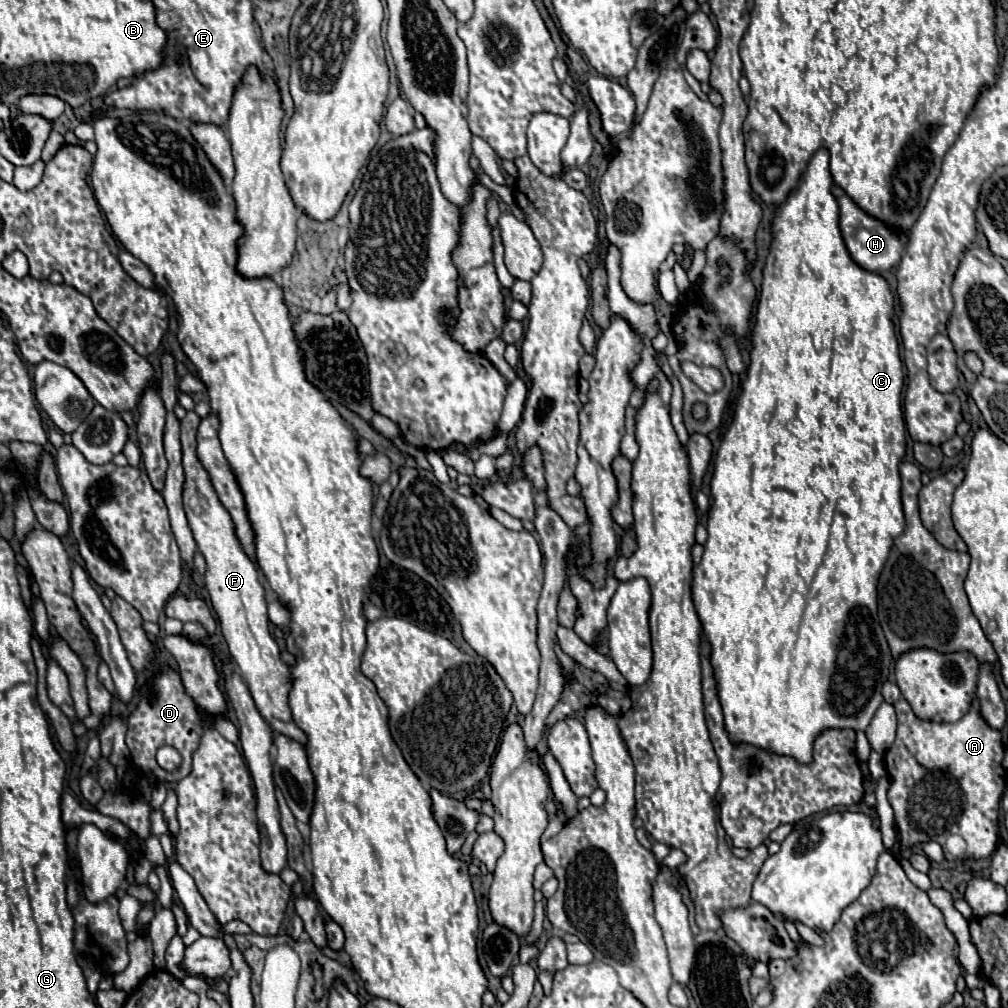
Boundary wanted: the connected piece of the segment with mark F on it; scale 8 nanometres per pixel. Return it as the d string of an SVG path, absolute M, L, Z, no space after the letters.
M188 412L180 422L180 438L182 438L182 466L184 466L184 512L188 516L188 526L194 534L198 550L206 558L206 588L210 592L212 608L220 620L222 634L226 638L230 656L240 668L240 676L250 688L250 694L256 702L258 712L272 726L272 730L294 738L304 744L306 734L296 728L292 722L292 714L288 708L288 666L280 660L280 650L274 638L270 636L270 622L266 616L266 592L260 580L260 572L256 570L250 556L246 556L236 530L232 516L222 508L218 494L214 492L210 474L202 468L202 462L196 454L196 434L200 416L196 412Z

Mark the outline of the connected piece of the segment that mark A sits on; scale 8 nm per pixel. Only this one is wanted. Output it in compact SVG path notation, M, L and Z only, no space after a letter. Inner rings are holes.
M904 698L894 702L894 710L898 714L898 732L894 744L884 754L884 762L890 774L888 800L900 828L900 842L904 846L912 846L934 840L944 848L948 836L958 834L966 840L966 856L988 858L998 846L998 812L1006 790L1006 770L1002 768L1002 734L982 720L978 698L974 698L968 714L954 724L936 724L916 718Z

